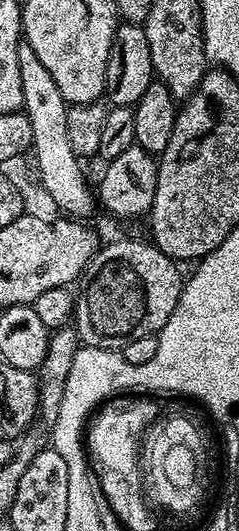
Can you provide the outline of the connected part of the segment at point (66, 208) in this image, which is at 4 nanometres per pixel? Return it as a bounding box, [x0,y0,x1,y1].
[18,40,96,219]

